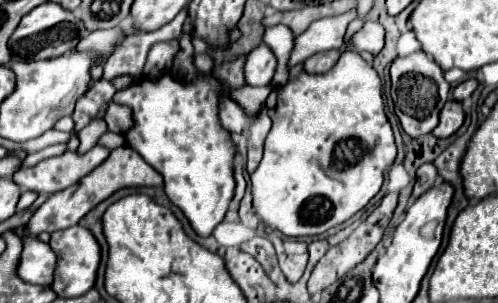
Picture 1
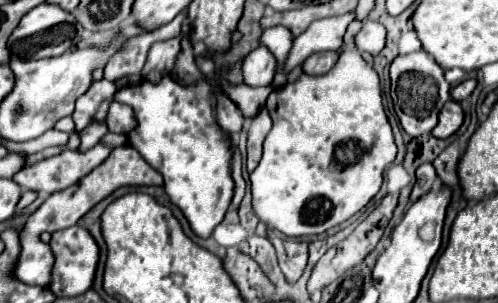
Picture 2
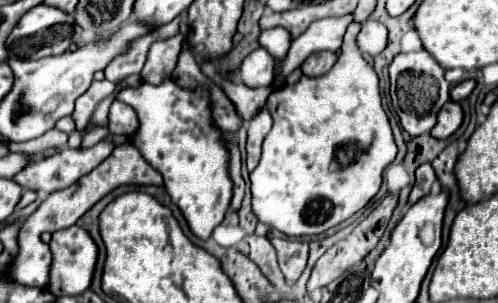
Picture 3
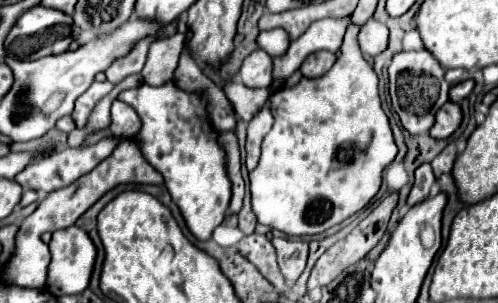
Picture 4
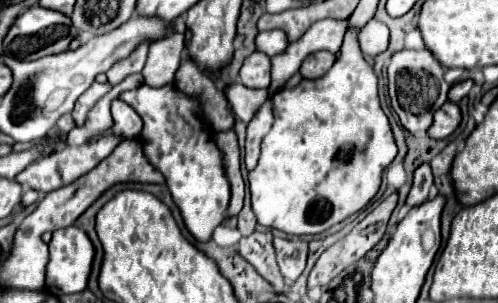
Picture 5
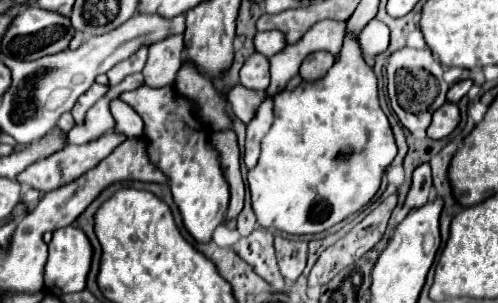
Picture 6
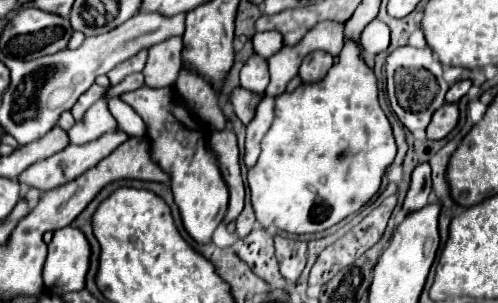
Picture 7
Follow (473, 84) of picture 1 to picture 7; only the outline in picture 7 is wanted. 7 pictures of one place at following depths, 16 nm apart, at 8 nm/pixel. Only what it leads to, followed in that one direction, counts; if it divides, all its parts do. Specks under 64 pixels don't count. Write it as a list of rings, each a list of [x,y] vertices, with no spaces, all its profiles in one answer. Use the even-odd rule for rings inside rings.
[[[472,80],[456,82],[456,84],[448,90],[448,94],[446,94],[446,102],[458,102],[458,100],[470,90],[470,86],[472,86]]]

